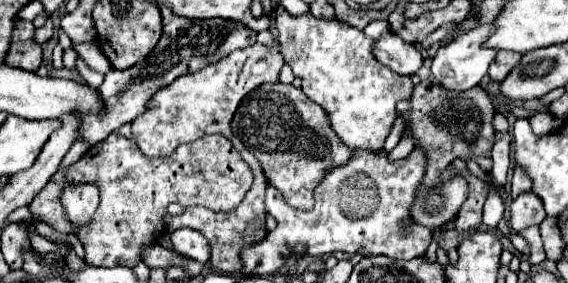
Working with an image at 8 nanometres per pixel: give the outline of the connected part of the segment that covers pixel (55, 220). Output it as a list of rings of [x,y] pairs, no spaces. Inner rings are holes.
[[[111,133],[103,143],[97,143],[95,147],[91,147],[77,163],[59,169],[51,177],[51,183],[47,183],[47,187],[39,195],[35,195],[35,199],[29,203],[29,211],[35,217],[39,217],[43,223],[53,227],[55,231],[75,235],[81,241],[81,245],[85,247],[85,263],[87,265],[117,267],[117,265],[125,263],[127,267],[135,267],[141,261],[141,251],[153,243],[157,243],[159,237],[165,233],[167,227],[163,223],[163,217],[167,213],[169,203],[179,203],[183,207],[203,205],[203,207],[211,207],[217,212],[229,211],[241,203],[247,189],[251,187],[251,181],[253,181],[251,169],[241,159],[239,151],[231,145],[231,141],[223,135],[207,135],[199,141],[179,145],[169,157],[149,159],[139,151],[139,147],[133,141],[125,139],[123,135]],[[77,183],[93,183],[101,191],[101,203],[85,227],[73,227],[71,221],[67,219],[63,205],[61,205],[63,187],[77,185]]]

